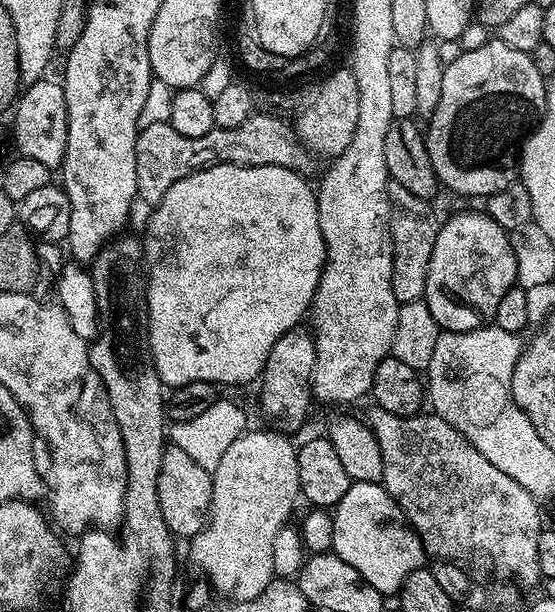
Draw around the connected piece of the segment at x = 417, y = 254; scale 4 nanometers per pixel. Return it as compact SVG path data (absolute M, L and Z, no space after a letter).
M394 181L389 185L389 198L395 208L389 225L393 242L393 288L398 304L410 303L425 294L427 265L431 265L431 249L435 249L439 218L429 208L430 200L416 199Z

